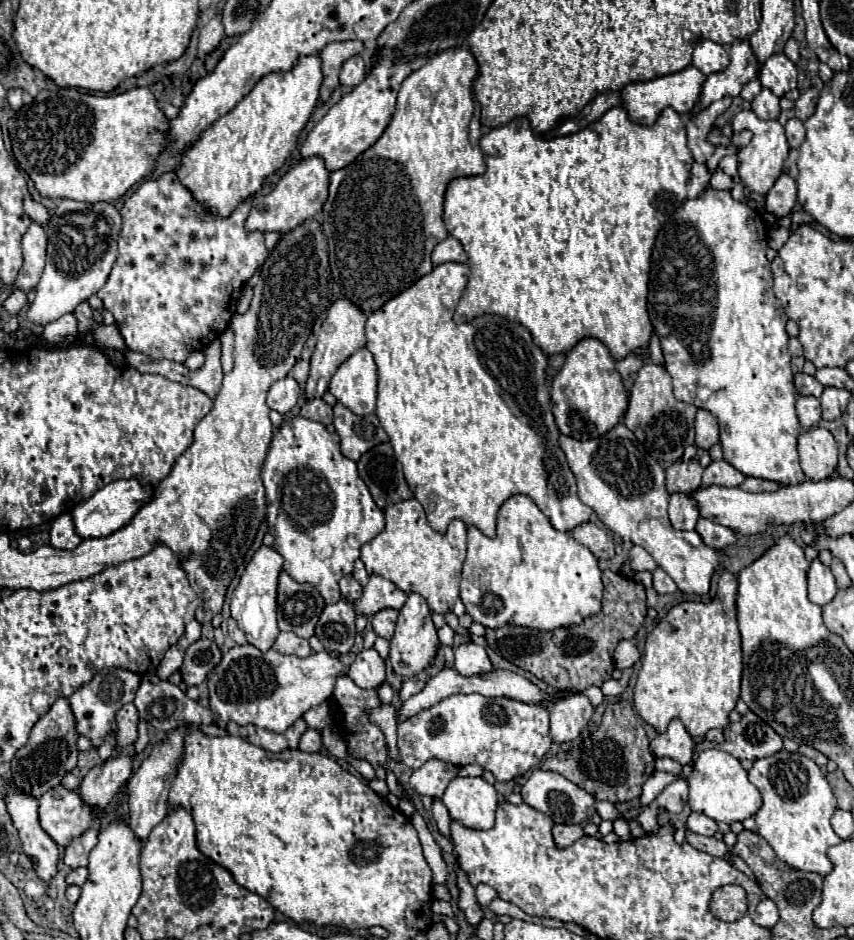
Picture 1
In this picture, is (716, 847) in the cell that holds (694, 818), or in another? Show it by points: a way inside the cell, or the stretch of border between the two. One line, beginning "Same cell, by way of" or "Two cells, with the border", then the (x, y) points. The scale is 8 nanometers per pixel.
Two cells, with the border (688, 829), (691, 830), (691, 832), (702, 834), (703, 836), (713, 837)

